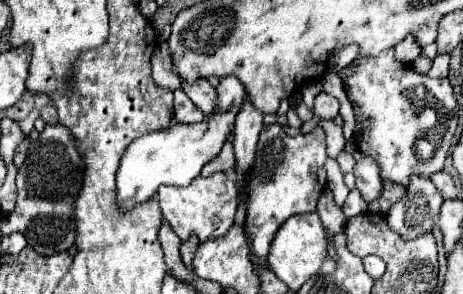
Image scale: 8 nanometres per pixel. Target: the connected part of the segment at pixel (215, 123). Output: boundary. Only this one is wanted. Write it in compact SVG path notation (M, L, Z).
M227 75L221 79L217 95L217 113L203 123L177 123L165 131L143 135L127 147L117 169L117 205L121 205L121 211L151 201L161 185L189 185L201 173L201 167L221 151L245 99L245 87L237 77Z

